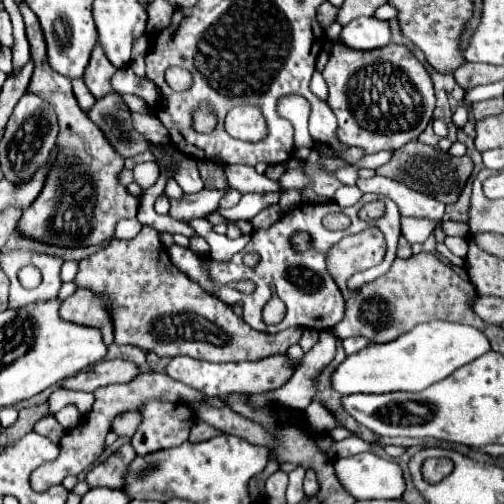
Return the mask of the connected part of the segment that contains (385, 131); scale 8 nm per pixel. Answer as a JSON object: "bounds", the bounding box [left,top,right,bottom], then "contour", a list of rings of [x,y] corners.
{"bounds":[322,38,436,154],"contour":[[[328,38],[328,42],[332,44],[332,50],[322,76],[330,92],[328,106],[338,118],[336,136],[340,138],[340,142],[344,142],[346,146],[362,148],[366,154],[374,154],[380,150],[398,150],[400,146],[416,140],[432,120],[436,98],[430,74],[426,72],[424,64],[416,60],[412,50],[404,44],[388,44],[380,50],[352,50],[344,46],[340,38]]]}

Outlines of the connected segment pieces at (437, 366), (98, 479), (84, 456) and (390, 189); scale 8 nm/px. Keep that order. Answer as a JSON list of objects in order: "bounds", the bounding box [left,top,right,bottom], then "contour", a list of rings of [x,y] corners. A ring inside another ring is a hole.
[{"bounds":[334,320,490,394],"contour":[[[432,320],[418,324],[410,332],[386,344],[372,344],[370,348],[348,356],[334,374],[334,388],[348,394],[384,394],[384,392],[420,392],[438,380],[444,380],[460,366],[470,364],[474,358],[490,350],[488,338],[466,324]]]},{"bounds":[86,444,136,488],"contour":[[[122,444],[118,452],[114,452],[106,462],[96,464],[88,476],[86,482],[90,488],[122,488],[124,486],[124,470],[128,470],[128,462],[136,458],[136,452],[132,450],[130,444]]]},{"bounds":[30,372,204,492],"contour":[[[146,372],[146,374],[136,376],[128,384],[112,384],[112,386],[98,388],[94,392],[94,396],[96,396],[96,402],[94,402],[92,410],[86,414],[84,422],[80,426],[68,430],[66,436],[60,440],[60,456],[54,462],[48,462],[48,464],[44,464],[44,466],[40,466],[38,470],[32,472],[30,486],[34,490],[44,492],[44,490],[48,490],[56,484],[62,484],[62,480],[68,474],[78,476],[80,472],[90,468],[100,458],[100,454],[104,452],[104,438],[110,432],[112,418],[116,414],[122,414],[122,412],[128,412],[128,410],[138,410],[146,398],[166,398],[166,400],[172,400],[172,402],[178,402],[178,400],[180,402],[202,402],[204,400],[204,394],[200,394],[200,390],[192,390],[190,386],[180,384],[180,382],[172,380],[170,376],[166,376],[162,372]]]},{"bounds":[358,176,444,224],"contour":[[[374,176],[374,178],[360,178],[358,180],[358,188],[362,192],[376,192],[380,196],[390,198],[402,216],[414,216],[414,218],[428,218],[436,224],[442,224],[442,214],[444,214],[444,204],[422,194],[422,192],[414,192],[412,188],[408,188],[406,184],[392,180],[392,178],[382,178],[382,176]]]}]

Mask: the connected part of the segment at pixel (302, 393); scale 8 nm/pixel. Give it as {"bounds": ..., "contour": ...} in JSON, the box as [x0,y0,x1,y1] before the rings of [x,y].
{"bounds":[248,330,336,408],"contour":[[[330,330],[320,332],[318,344],[310,352],[304,354],[294,376],[282,388],[274,392],[264,392],[264,394],[252,394],[248,402],[252,406],[262,406],[266,402],[278,402],[288,408],[306,408],[316,394],[316,380],[320,372],[334,360],[334,354],[336,354],[334,334]]]}

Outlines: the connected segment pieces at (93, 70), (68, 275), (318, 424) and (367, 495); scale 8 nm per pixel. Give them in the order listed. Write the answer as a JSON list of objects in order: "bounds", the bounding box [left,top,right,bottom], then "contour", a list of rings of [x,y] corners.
[{"bounds":[84,44,116,98],"contour":[[[96,44],[90,56],[90,62],[86,66],[86,72],[84,72],[84,84],[96,98],[102,98],[112,90],[110,78],[114,76],[114,72],[116,68],[112,66],[112,62],[108,62],[102,46]]]},{"bounds":[60,261,78,282],"contour":[[[66,261],[61,267],[60,278],[62,282],[68,282],[75,278],[78,271],[78,262],[76,261]]]},{"bounds":[306,402,338,434],"contour":[[[312,402],[306,408],[306,420],[312,428],[316,428],[320,434],[328,434],[338,426],[338,418],[332,416],[332,412],[322,404],[322,402]]]},{"bounds":[334,452,406,500],"contour":[[[362,452],[352,458],[338,458],[334,460],[334,468],[338,480],[356,500],[394,500],[402,498],[406,490],[402,468],[396,462],[384,460],[372,452]]]}]

